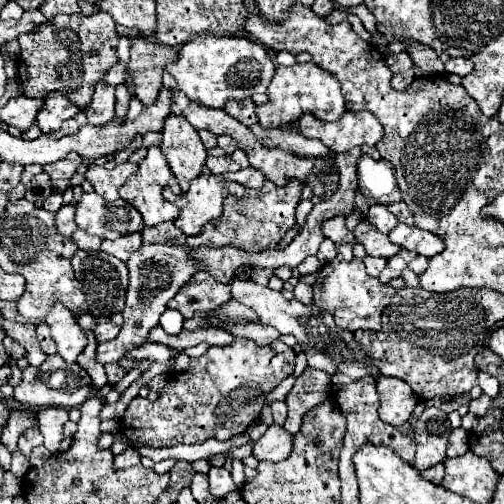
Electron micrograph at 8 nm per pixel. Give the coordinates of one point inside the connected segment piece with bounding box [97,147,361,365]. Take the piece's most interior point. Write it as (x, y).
(156, 272)

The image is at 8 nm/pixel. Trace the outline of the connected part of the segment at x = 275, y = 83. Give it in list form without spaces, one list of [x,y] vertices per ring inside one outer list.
[[[295,63],[291,67],[277,67],[275,77],[267,89],[269,101],[257,107],[257,117],[261,127],[279,127],[297,121],[303,113],[313,113],[323,121],[335,121],[345,111],[345,101],[341,95],[339,81],[333,73],[327,73],[317,63]]]

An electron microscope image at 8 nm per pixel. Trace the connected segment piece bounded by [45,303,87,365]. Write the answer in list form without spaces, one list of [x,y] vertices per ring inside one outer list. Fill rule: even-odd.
[[[57,303],[45,317],[45,323],[51,327],[53,339],[57,343],[57,353],[69,365],[77,363],[79,353],[87,345],[87,337],[85,337],[85,331],[81,329],[81,325],[77,323],[77,319],[73,317],[73,313],[65,305]]]

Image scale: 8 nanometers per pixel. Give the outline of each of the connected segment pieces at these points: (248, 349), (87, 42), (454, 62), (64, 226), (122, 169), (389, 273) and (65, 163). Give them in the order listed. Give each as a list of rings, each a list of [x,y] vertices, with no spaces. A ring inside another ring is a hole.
[[[239,339],[227,347],[209,347],[205,355],[191,359],[189,369],[185,373],[177,373],[175,377],[169,379],[157,401],[135,397],[121,419],[121,429],[129,439],[143,441],[155,449],[175,447],[179,443],[201,443],[209,437],[225,441],[233,435],[245,433],[249,425],[253,425],[259,419],[261,409],[265,405],[265,395],[273,387],[277,387],[287,375],[291,375],[293,367],[295,367],[295,351],[281,341],[275,341],[267,347],[259,347],[249,339]]]
[[[105,11],[95,15],[57,15],[39,25],[33,33],[19,35],[21,53],[17,59],[17,73],[23,95],[43,99],[51,91],[61,91],[85,109],[101,75],[119,63],[117,41],[117,23]]]
[[[451,57],[447,63],[445,63],[445,71],[447,73],[455,73],[459,77],[465,77],[473,71],[473,63],[465,57]]]
[[[71,203],[68,205],[63,205],[59,211],[57,211],[57,221],[55,221],[55,225],[57,225],[57,231],[61,233],[61,235],[73,235],[79,227],[77,227],[77,223],[75,223],[75,210],[76,204]]]
[[[91,163],[85,177],[87,181],[95,187],[95,191],[105,199],[105,201],[115,201],[119,197],[119,187],[127,181],[129,175],[133,175],[137,171],[135,163],[121,163],[115,165],[113,169],[105,169],[103,165],[95,165]]]
[[[401,249],[401,253],[397,253],[395,257],[387,259],[387,267],[381,271],[379,279],[381,279],[383,283],[389,283],[389,281],[401,277],[401,273],[407,269],[407,265],[409,265],[415,257],[417,257],[417,253],[407,251],[407,249]]]
[[[69,153],[65,159],[57,161],[57,163],[51,163],[51,165],[45,165],[45,173],[51,175],[51,187],[53,191],[57,193],[65,193],[65,189],[69,187],[71,183],[71,177],[73,173],[77,171],[77,167],[83,163],[81,155],[77,153]]]

